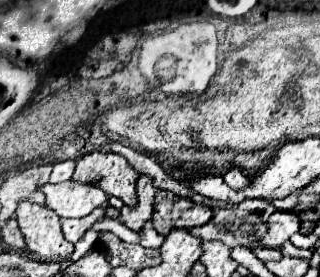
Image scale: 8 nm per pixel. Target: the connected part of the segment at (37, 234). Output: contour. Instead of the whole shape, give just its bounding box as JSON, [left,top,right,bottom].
[17,201,73,259]

